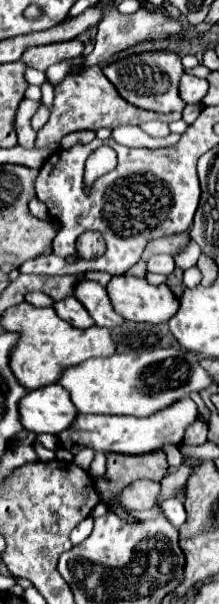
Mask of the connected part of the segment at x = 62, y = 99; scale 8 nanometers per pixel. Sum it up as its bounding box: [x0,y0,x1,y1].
[36,67,182,147]

